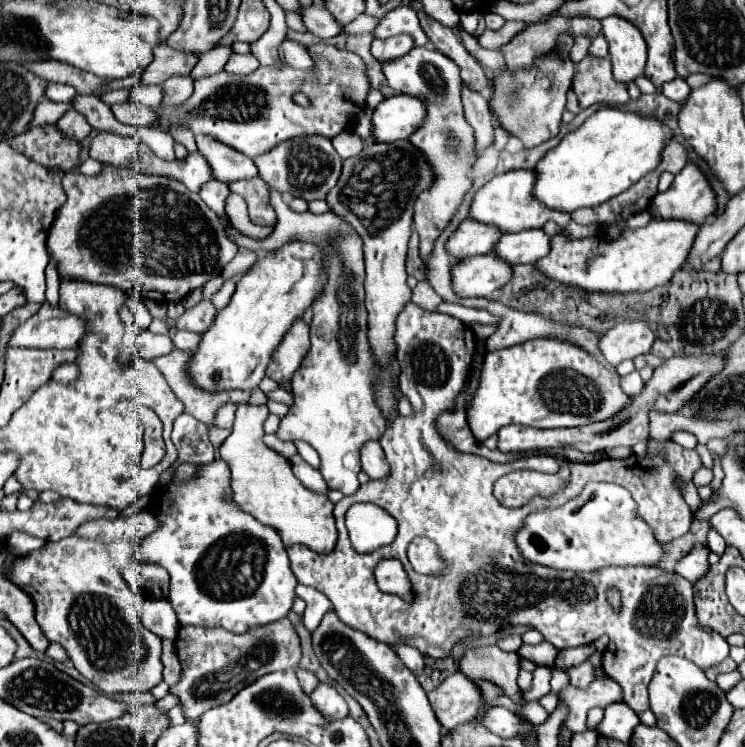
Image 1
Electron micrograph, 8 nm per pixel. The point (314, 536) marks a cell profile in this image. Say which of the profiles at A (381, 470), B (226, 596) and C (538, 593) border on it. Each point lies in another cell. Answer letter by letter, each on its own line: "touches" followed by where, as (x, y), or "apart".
A: apart
B: touches (245, 510)
C: touches (319, 552)

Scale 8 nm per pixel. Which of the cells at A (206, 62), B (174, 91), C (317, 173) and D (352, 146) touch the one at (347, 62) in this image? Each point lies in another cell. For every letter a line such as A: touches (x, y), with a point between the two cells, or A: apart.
A: touches (208, 76)
B: touches (185, 100)
C: touches (291, 138)
D: touches (342, 132)

